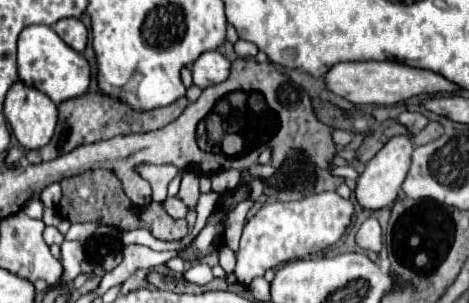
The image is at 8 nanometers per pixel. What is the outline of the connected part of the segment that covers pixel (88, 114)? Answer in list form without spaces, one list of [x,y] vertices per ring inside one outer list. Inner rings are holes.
[[[99,91],[97,93],[85,93],[81,97],[67,99],[67,101],[63,101],[59,105],[59,121],[57,121],[57,129],[55,129],[53,139],[45,147],[41,147],[41,149],[27,151],[25,157],[27,157],[29,163],[43,163],[43,161],[57,159],[59,155],[69,153],[75,147],[85,145],[85,143],[95,143],[95,141],[109,139],[109,137],[115,137],[115,135],[155,131],[155,129],[161,129],[161,127],[169,125],[171,121],[175,121],[183,113],[187,103],[189,101],[185,97],[181,97],[175,103],[159,107],[159,109],[153,109],[153,111],[135,111],[127,103],[123,103],[121,99],[109,97],[105,93],[101,93],[101,97],[99,97]]]

